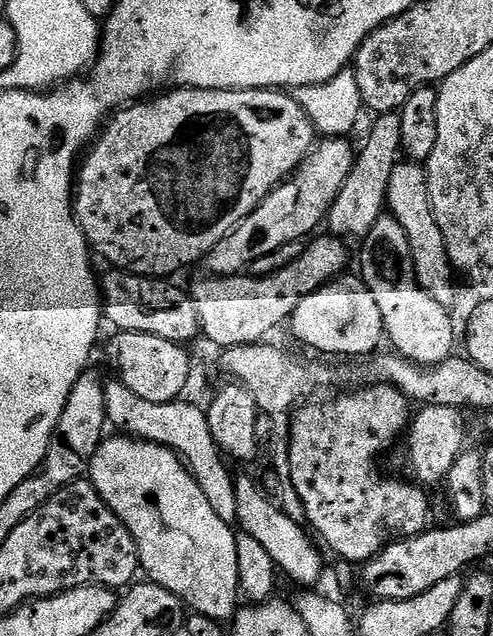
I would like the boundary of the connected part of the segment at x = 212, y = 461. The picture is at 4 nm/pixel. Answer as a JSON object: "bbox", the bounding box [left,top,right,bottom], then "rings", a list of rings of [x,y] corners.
{"bbox":[104,378,237,525],"rings":[[[120,378],[106,379],[104,381],[105,388],[105,413],[110,422],[117,427],[122,433],[128,434],[130,437],[143,440],[151,444],[164,444],[166,448],[173,449],[178,456],[182,457],[184,463],[191,469],[193,476],[199,482],[199,486],[203,488],[203,493],[207,494],[211,504],[215,508],[215,512],[225,520],[229,525],[236,525],[237,519],[237,490],[235,487],[234,473],[229,473],[229,468],[224,464],[223,453],[218,448],[211,430],[209,429],[209,417],[206,409],[196,408],[193,404],[184,404],[184,399],[178,398],[171,401],[170,404],[160,404],[159,402],[147,402],[147,398],[139,398],[139,394],[135,394],[135,390],[131,390],[125,385]]]}

